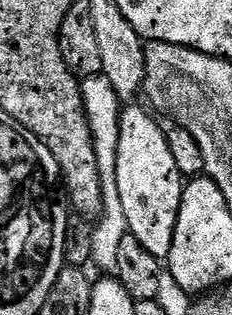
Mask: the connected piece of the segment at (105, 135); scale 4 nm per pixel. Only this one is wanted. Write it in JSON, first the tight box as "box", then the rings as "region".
{"box":[81,75,128,273],"region":[[[104,75],[92,76],[81,81],[82,102],[86,107],[86,118],[90,123],[96,162],[100,170],[100,186],[102,187],[102,210],[97,217],[98,225],[90,236],[90,248],[94,251],[94,264],[103,268],[103,273],[114,271],[114,255],[116,246],[120,246],[120,237],[128,229],[128,218],[124,218],[124,205],[120,202],[120,190],[116,186],[116,158],[118,157],[118,143],[120,142],[120,101],[116,90],[112,90],[112,82]]]}

